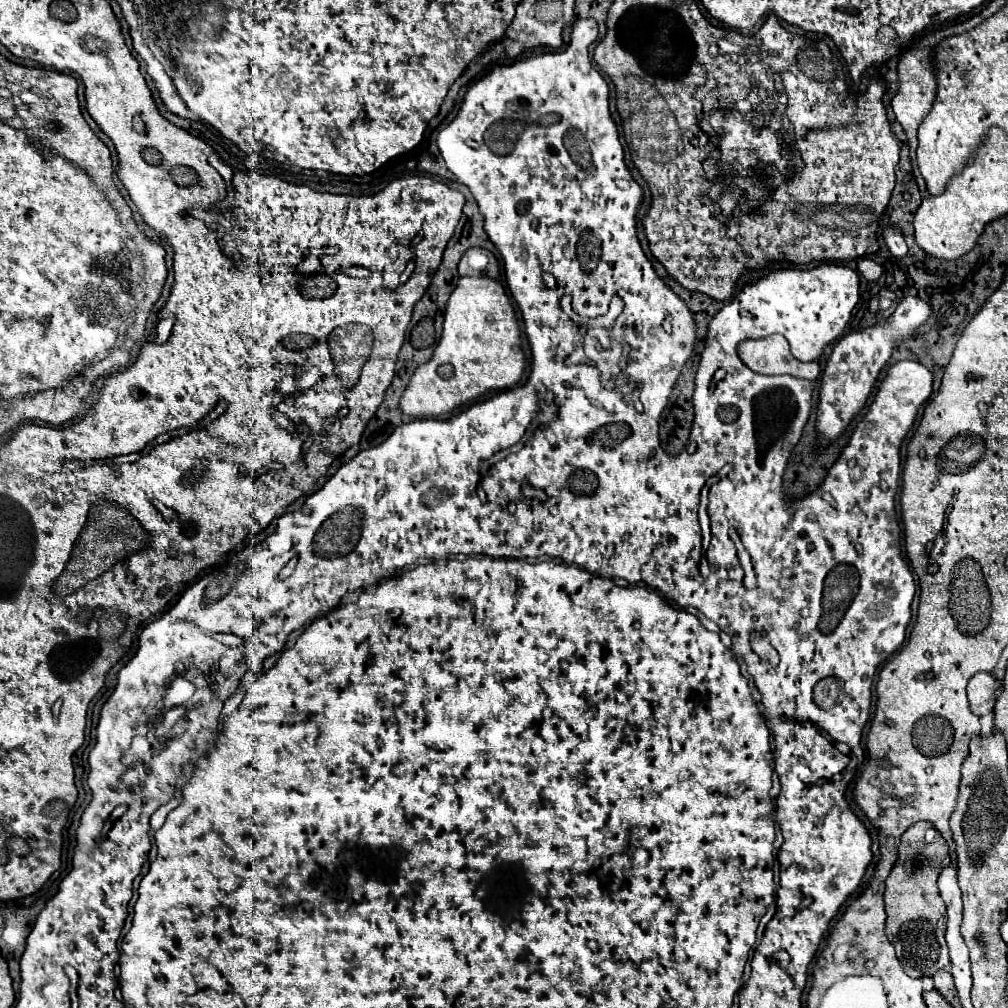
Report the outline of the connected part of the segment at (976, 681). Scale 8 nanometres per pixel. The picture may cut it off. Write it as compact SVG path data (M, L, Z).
M987 672L975 674L967 684L967 696L969 696L971 712L977 716L991 712L1001 690L1003 690L1001 682L995 680L991 674L987 674Z

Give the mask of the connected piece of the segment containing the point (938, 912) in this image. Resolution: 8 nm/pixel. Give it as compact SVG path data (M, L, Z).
M917 822L911 826L899 844L897 862L887 878L885 888L885 912L887 912L887 938L895 948L895 954L903 970L911 978L933 976L937 970L949 966L949 954L945 944L945 902L939 896L937 876L949 864L949 848L941 834L931 844L925 842L929 822Z

